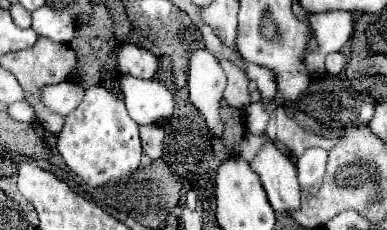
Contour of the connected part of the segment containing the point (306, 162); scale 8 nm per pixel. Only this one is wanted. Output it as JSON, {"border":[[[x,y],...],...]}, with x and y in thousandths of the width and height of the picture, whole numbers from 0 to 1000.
{"border":[[[801,643],[770,687],[765,739],[770,739],[770,791],[780,817],[822,835],[822,800],[832,791],[832,765],[842,739],[842,696],[848,696],[848,661],[832,643]]]}

